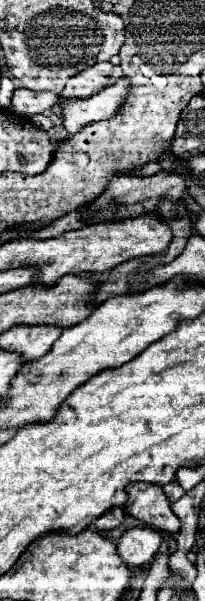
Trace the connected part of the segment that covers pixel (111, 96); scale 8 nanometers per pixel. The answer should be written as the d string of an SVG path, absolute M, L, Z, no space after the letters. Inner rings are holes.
M121 76L117 84L103 88L103 92L97 92L87 100L67 100L67 104L63 104L63 124L67 132L75 134L83 124L111 120L125 104L129 90L129 78Z

